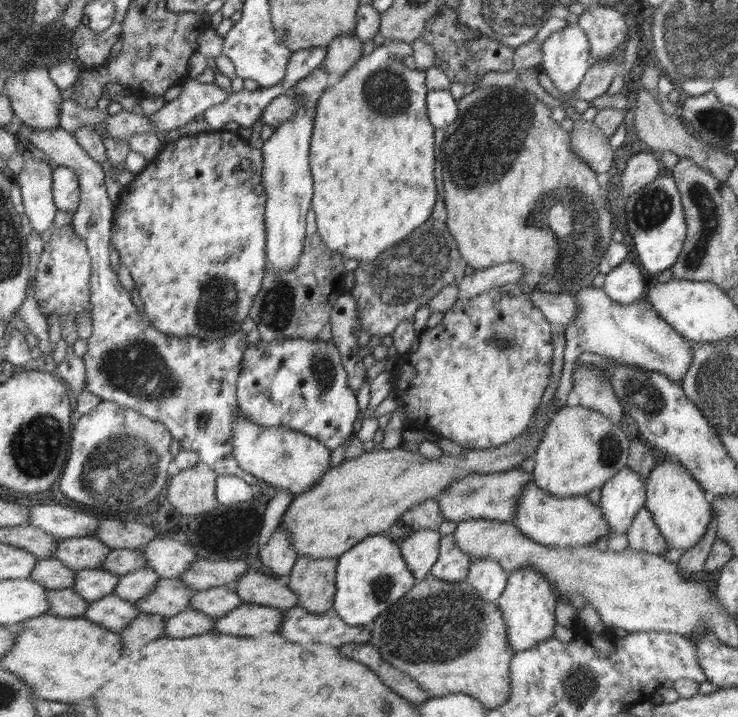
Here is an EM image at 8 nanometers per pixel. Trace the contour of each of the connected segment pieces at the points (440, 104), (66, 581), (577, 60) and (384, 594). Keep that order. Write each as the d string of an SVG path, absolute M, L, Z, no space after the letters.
M449 89L429 90L426 97L426 108L429 122L437 132L453 124L458 114L457 101Z
M38 559L29 578L48 590L60 590L73 588L75 571L58 559Z
M570 24L552 32L541 49L543 56L539 70L569 97L577 90L589 68L590 43L586 34L578 24Z
M386 535L367 536L337 558L333 609L349 626L368 626L394 602L398 602L415 581L397 542L391 541Z

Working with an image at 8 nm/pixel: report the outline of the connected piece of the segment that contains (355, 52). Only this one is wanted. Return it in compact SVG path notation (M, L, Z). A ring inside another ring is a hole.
M340 34L325 48L326 57L322 62L324 72L345 77L354 68L354 64L363 56L362 43L355 34Z

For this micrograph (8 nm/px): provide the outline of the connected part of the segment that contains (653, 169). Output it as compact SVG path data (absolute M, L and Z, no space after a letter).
M640 151L628 160L628 164L622 174L622 192L626 197L634 194L660 174L662 161L656 153Z

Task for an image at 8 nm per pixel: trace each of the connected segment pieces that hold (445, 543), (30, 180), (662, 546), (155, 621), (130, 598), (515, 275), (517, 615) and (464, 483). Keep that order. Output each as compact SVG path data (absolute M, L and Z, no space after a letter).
M453 534L441 536L439 556L432 565L431 574L446 582L466 581L471 560L454 542Z
M28 156L24 160L23 168L20 173L13 176L13 178L15 184L17 184L21 190L23 207L30 219L29 229L34 230L34 232L41 236L43 232L46 232L52 226L55 216L59 211L59 208L53 201L52 169L48 163Z
M646 508L636 514L626 536L629 547L637 551L660 555L670 548L652 520L652 513Z
M141 613L119 633L121 642L130 650L138 650L144 644L165 636L164 622L164 618L158 614Z
M145 566L136 572L118 577L113 594L130 603L136 603L146 598L156 588L158 579L156 571L150 566Z
M502 263L491 268L475 270L470 276L462 277L459 282L458 299L467 299L505 284L518 284L522 279L522 268L518 263Z
M520 567L507 573L507 583L496 604L502 612L507 639L514 652L533 647L541 640L554 637L556 597L548 579L532 567Z
M514 469L502 473L470 474L458 481L452 481L436 500L442 516L452 522L488 519L514 524L518 497L530 481L533 481L530 473Z

